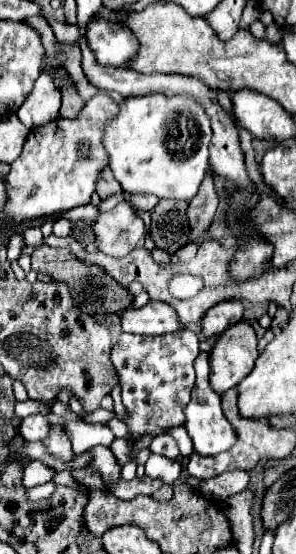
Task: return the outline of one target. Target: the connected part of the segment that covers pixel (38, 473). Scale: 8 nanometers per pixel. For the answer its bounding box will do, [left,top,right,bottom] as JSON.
[21,460,57,488]

